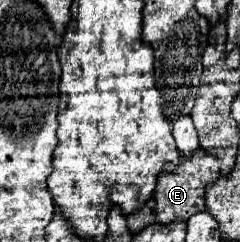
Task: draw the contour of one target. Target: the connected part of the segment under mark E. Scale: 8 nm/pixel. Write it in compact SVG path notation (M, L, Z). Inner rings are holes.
M196 151L192 155L192 159L182 157L176 171L162 171L158 175L158 183L156 183L156 221L158 223L170 223L174 217L180 217L184 221L190 219L190 215L194 215L196 211L204 211L204 189L208 183L214 183L214 179L218 179L220 175L220 163L218 159L214 159L214 155L204 153L204 151Z

